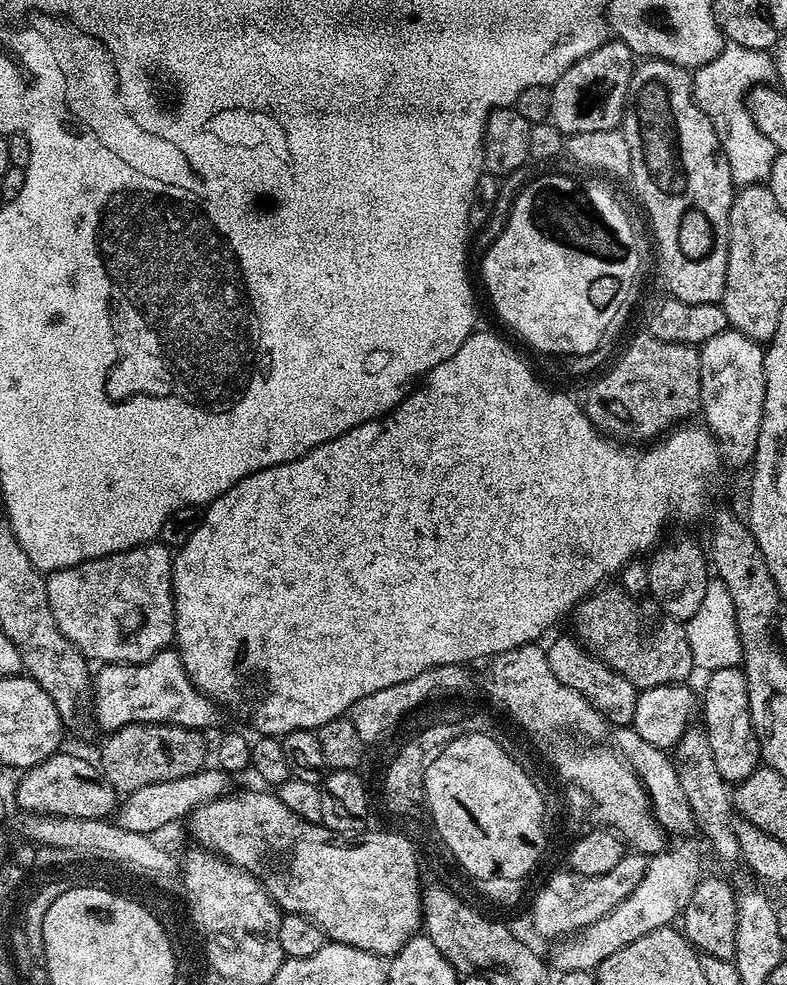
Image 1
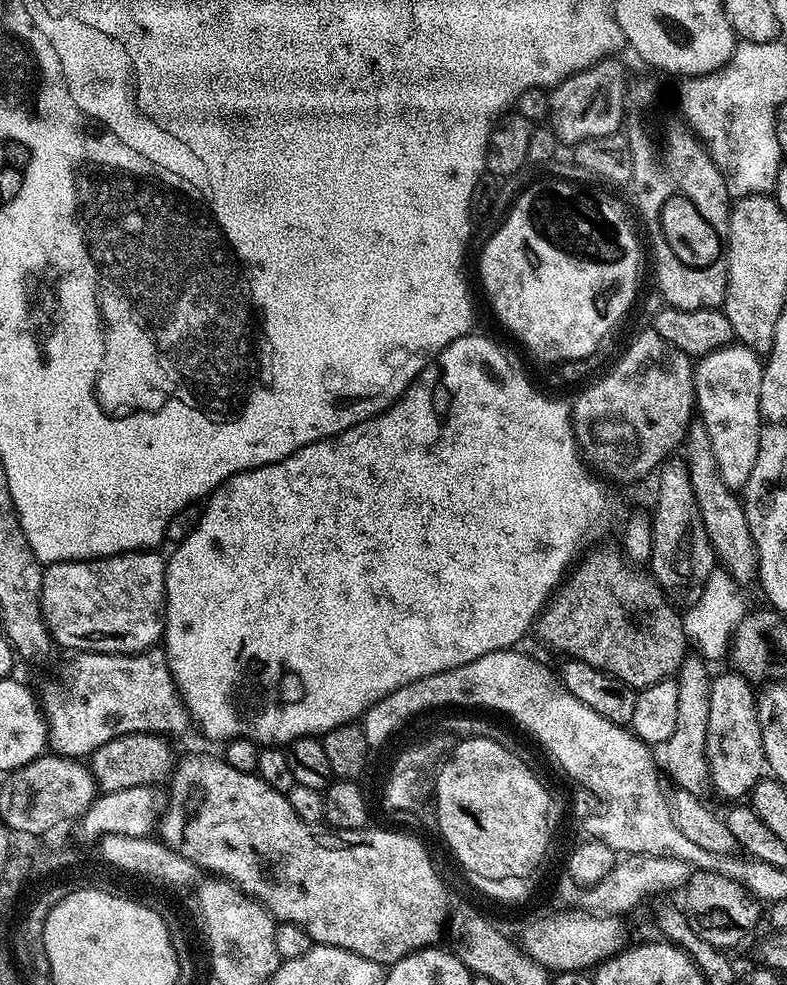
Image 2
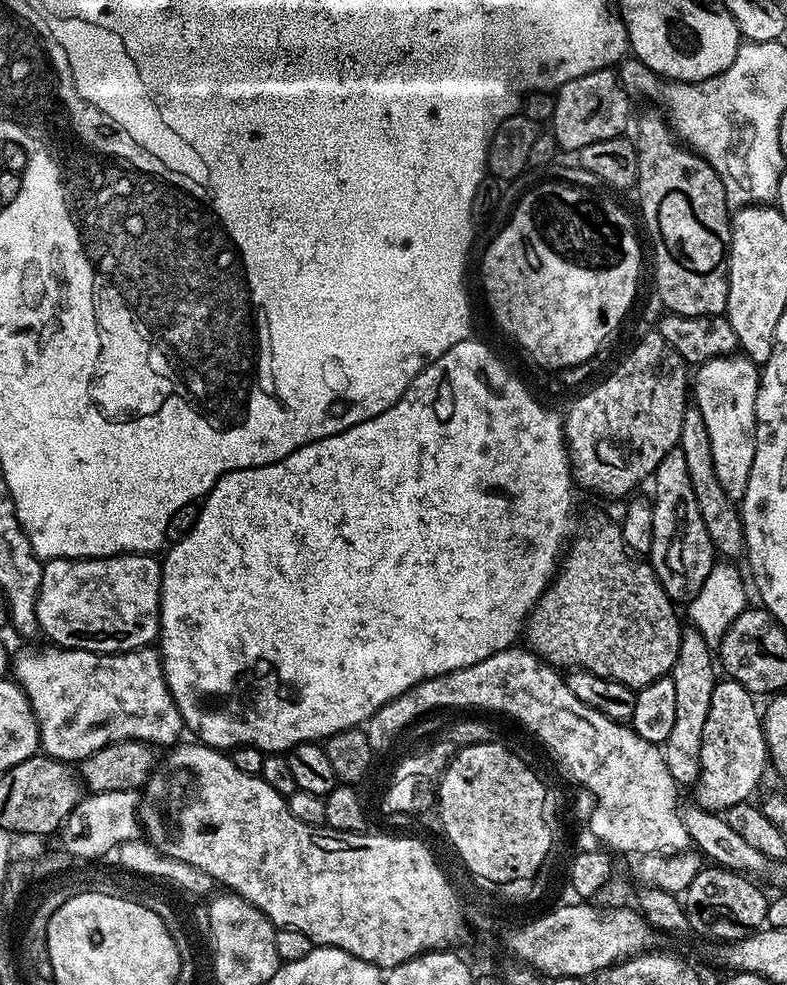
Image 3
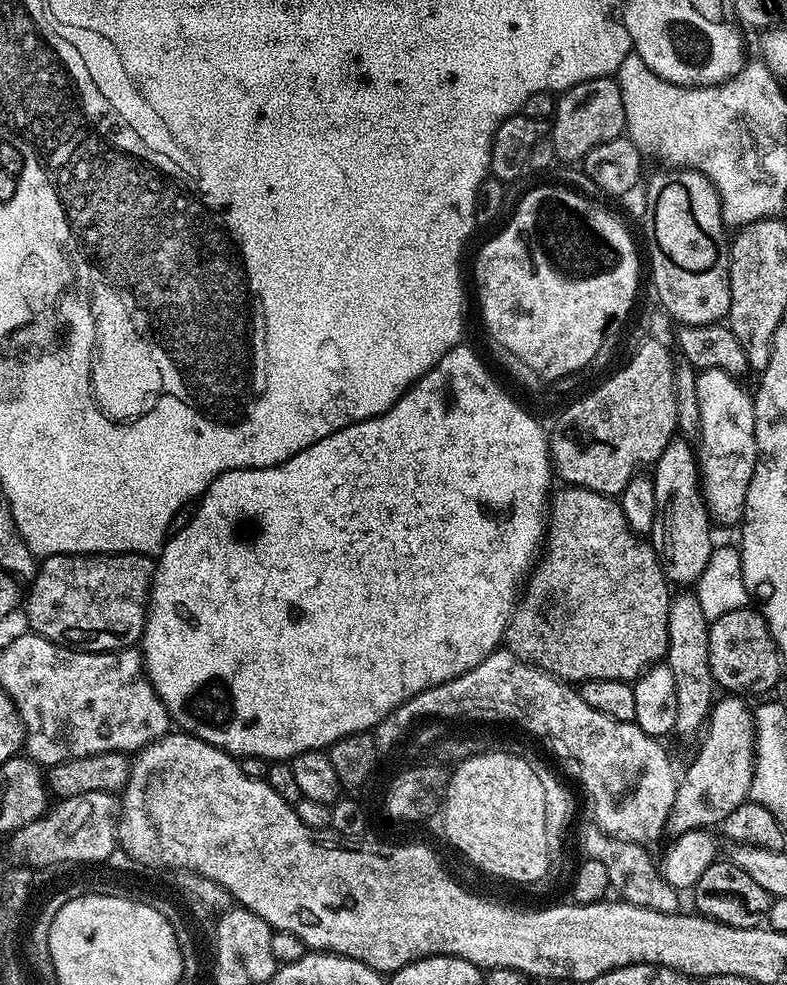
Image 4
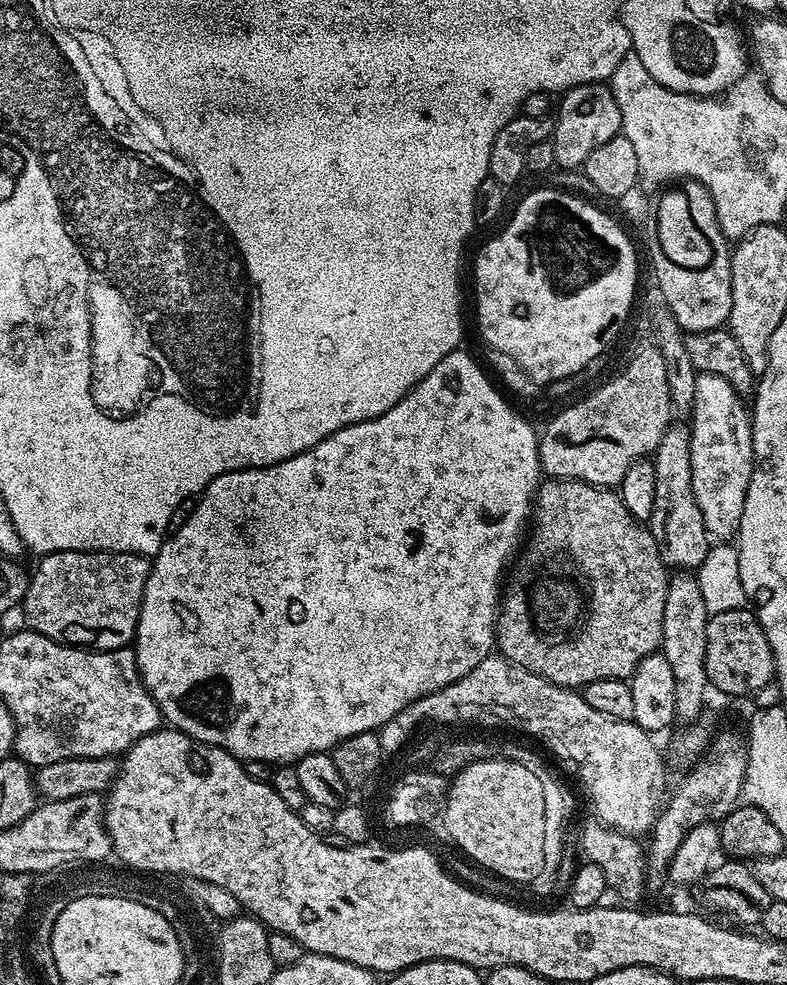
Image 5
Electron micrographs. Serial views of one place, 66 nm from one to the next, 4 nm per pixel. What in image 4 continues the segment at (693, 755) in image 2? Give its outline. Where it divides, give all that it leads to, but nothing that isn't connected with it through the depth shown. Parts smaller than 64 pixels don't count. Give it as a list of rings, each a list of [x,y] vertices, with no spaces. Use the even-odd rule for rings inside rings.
[[[695,595],[676,596],[668,615],[668,655],[666,663],[674,674],[674,694],[678,694],[678,718],[675,735],[692,736],[705,727],[718,692],[716,679],[710,670],[710,621],[702,614]]]

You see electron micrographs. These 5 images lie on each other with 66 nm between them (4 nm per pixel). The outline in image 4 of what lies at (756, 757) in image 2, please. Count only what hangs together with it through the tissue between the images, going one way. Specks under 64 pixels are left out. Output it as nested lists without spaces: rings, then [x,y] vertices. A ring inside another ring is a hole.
[[[724,694],[713,703],[702,732],[704,741],[676,786],[674,806],[668,815],[668,828],[673,833],[689,832],[692,828],[708,830],[711,824],[723,825],[730,810],[749,799],[756,758],[755,722],[753,709],[744,700],[747,699],[736,694]]]

